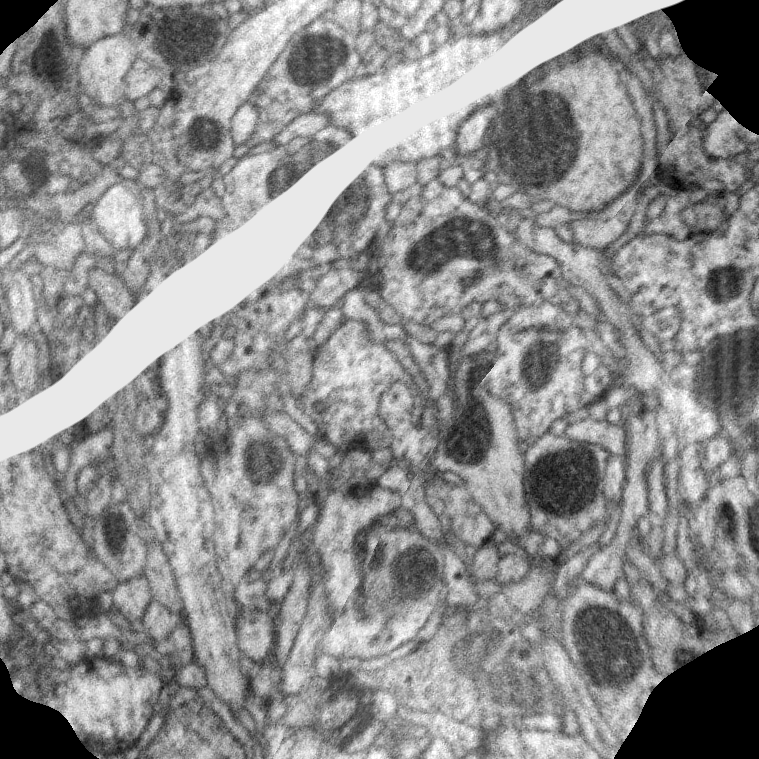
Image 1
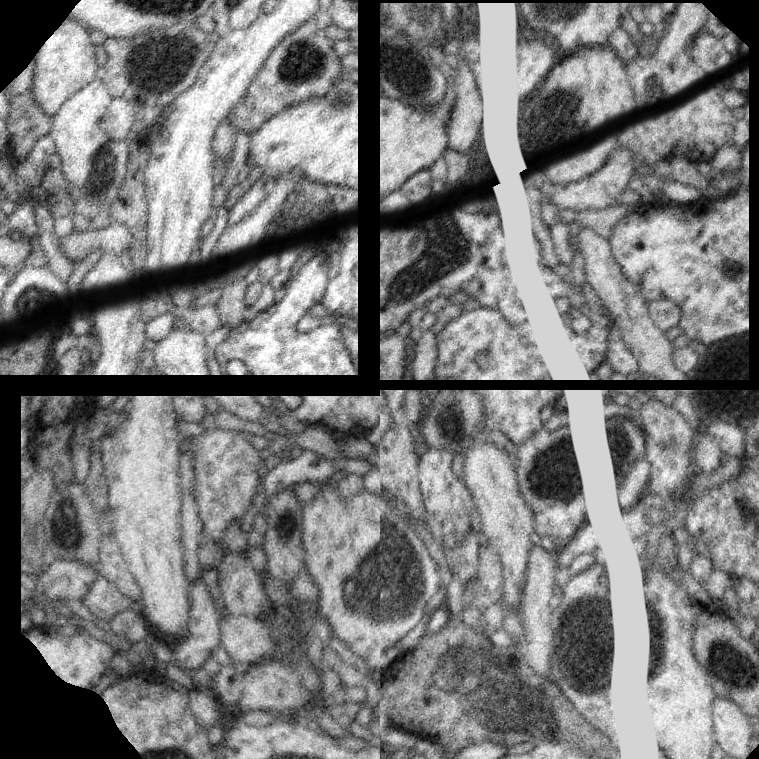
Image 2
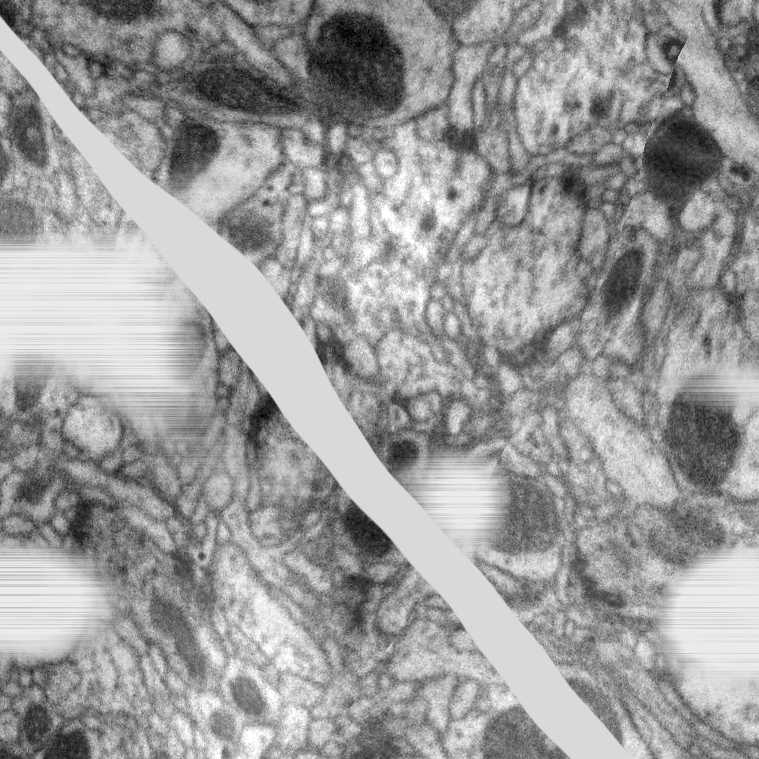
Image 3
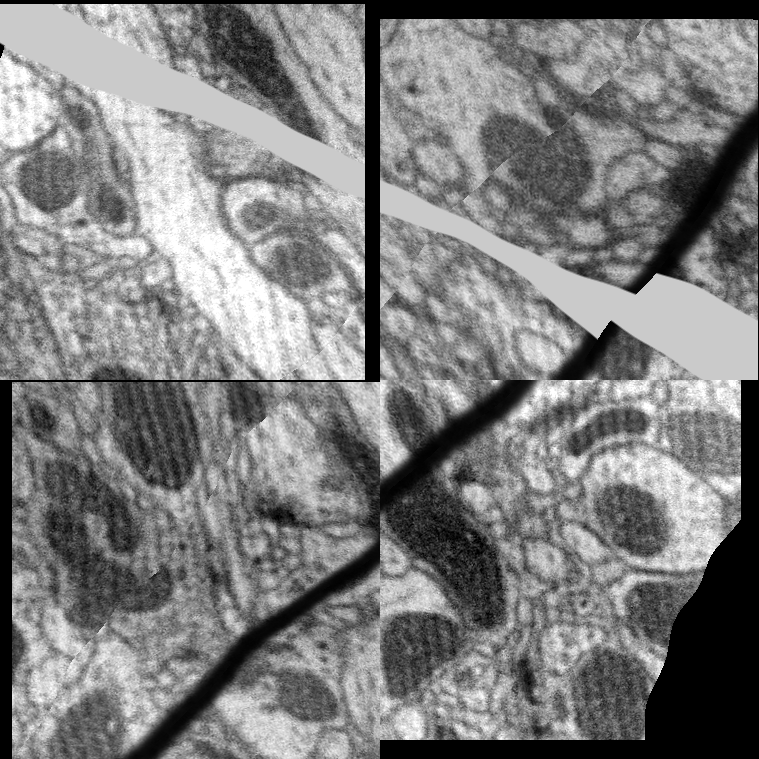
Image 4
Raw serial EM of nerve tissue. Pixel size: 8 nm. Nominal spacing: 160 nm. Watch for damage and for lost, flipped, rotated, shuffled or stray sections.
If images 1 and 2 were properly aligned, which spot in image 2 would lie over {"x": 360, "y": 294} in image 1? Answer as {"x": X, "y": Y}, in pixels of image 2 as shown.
{"x": 302, "y": 273}

